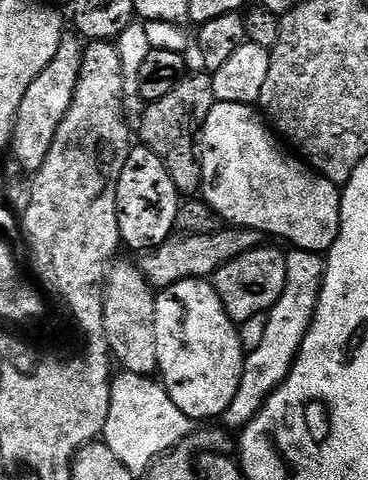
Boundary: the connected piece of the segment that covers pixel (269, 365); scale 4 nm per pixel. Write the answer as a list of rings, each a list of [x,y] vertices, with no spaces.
[[[298,250],[288,251],[286,257],[285,290],[281,298],[277,298],[270,312],[266,313],[265,339],[261,341],[261,346],[257,346],[257,350],[246,353],[237,398],[233,398],[233,402],[221,417],[224,429],[242,430],[259,413],[267,397],[283,385],[285,378],[291,373],[291,367],[297,358],[301,342],[313,322],[313,314],[317,310],[317,298],[321,294],[323,285],[324,257],[317,252]]]

